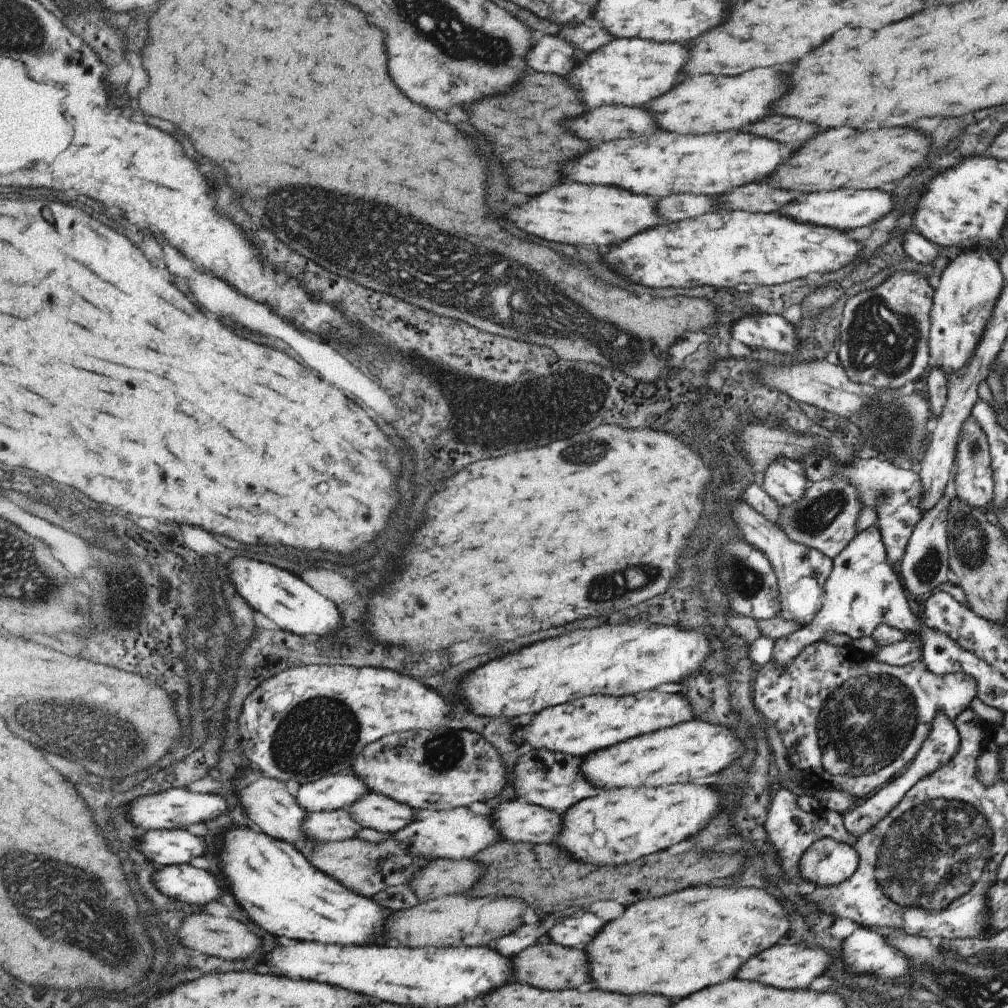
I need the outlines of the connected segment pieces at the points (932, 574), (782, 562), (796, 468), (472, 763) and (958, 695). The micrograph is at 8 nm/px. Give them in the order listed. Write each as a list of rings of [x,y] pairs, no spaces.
[[[944,495],[931,510],[921,516],[909,535],[904,553],[899,562],[898,575],[903,580],[903,586],[913,596],[923,596],[933,592],[936,587],[947,580],[948,552],[946,520],[948,515],[948,500]]]
[[[742,501],[732,502],[731,518],[736,526],[738,536],[752,547],[759,549],[775,573],[778,584],[778,601],[780,609],[775,617],[797,623],[799,626],[809,624],[811,616],[821,603],[824,582],[829,576],[832,560],[818,550],[807,548],[791,542],[786,534],[772,522],[765,520],[754,508]]]
[[[775,457],[758,480],[762,491],[778,505],[788,505],[803,496],[808,480],[796,460]]]
[[[447,729],[445,732],[405,731],[383,737],[383,740],[365,748],[363,756],[354,760],[351,773],[362,778],[368,788],[377,793],[390,796],[414,809],[431,809],[434,811],[450,811],[457,807],[467,807],[473,802],[485,802],[498,794],[505,783],[505,770],[501,764],[499,752],[491,748],[491,744],[478,732],[467,729]]]
[[[818,640],[802,648],[796,657],[785,667],[775,665],[769,660],[761,666],[751,687],[753,706],[755,710],[761,712],[762,717],[767,720],[767,724],[773,725],[777,729],[777,732],[779,732],[781,742],[785,746],[785,756],[788,764],[793,768],[798,768],[800,776],[811,784],[811,786],[819,789],[846,792],[857,802],[864,800],[867,794],[871,794],[873,790],[877,790],[883,782],[892,780],[897,776],[897,772],[903,770],[903,766],[909,764],[914,759],[920,744],[925,740],[927,733],[930,731],[931,719],[934,719],[937,713],[945,713],[946,717],[952,722],[959,712],[968,708],[970,700],[975,696],[975,679],[964,672],[959,671],[937,676],[929,672],[920,660],[904,664],[900,667],[881,664],[874,661],[869,654],[855,648],[855,646],[843,645],[838,647],[827,644],[823,640]]]

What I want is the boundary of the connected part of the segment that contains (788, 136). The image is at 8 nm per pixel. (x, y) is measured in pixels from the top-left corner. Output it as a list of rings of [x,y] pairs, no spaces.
[[[765,116],[763,120],[749,124],[747,132],[753,136],[767,136],[767,140],[779,140],[783,144],[795,144],[795,148],[797,148],[805,140],[809,140],[817,132],[817,128],[813,124],[805,124],[805,122],[799,122],[795,118]]]

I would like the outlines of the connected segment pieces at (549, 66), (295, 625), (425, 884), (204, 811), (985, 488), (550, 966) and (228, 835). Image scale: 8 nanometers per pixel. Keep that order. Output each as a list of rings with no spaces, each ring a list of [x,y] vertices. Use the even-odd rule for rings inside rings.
[[[543,36],[535,42],[535,48],[527,52],[529,68],[564,77],[577,63],[586,59],[586,53],[572,48],[567,41],[555,36]]]
[[[237,556],[229,564],[229,572],[233,578],[233,580],[230,578],[230,581],[235,583],[239,594],[253,608],[259,609],[259,612],[263,612],[265,616],[274,620],[275,624],[279,624],[285,630],[297,632],[301,636],[313,636],[313,634],[327,636],[327,634],[337,632],[343,622],[341,612],[337,610],[337,606],[331,600],[321,596],[315,588],[305,584],[295,574],[281,570],[279,566],[259,562],[253,558],[245,558],[245,556]]]
[[[438,858],[429,860],[409,884],[424,903],[442,896],[463,895],[485,874],[485,868],[473,859]]]
[[[173,786],[172,789],[159,791],[150,795],[144,795],[133,799],[129,804],[129,820],[145,830],[181,829],[188,824],[199,824],[207,820],[217,818],[219,814],[229,810],[229,804],[223,796],[209,793],[190,792],[186,788],[180,789]]]
[[[971,416],[962,420],[952,472],[953,486],[957,498],[969,508],[986,510],[991,506],[992,500],[992,470],[990,467],[990,454],[986,434],[980,424]]]
[[[553,942],[547,944],[535,943],[521,949],[514,957],[511,957],[515,964],[515,978],[519,982],[531,984],[535,988],[545,988],[545,990],[565,990],[565,988],[575,988],[587,982],[587,958],[584,950],[564,947]]]
[[[232,826],[233,828],[231,828],[231,830],[227,830],[227,832],[223,834],[225,858],[223,858],[223,854],[221,854],[220,865],[223,867],[223,860],[225,860],[225,874],[223,874],[223,876],[227,876],[227,878],[222,878],[222,880],[229,880],[237,902],[245,908],[247,914],[249,914],[249,918],[251,918],[255,924],[259,924],[261,928],[265,928],[267,932],[271,932],[271,934],[275,934],[275,936],[289,936],[289,938],[295,938],[295,940],[315,940],[315,942],[325,942],[325,944],[327,944],[327,942],[331,942],[331,944],[375,944],[375,938],[377,938],[379,934],[383,934],[386,918],[391,912],[375,898],[372,899],[371,897],[361,896],[344,884],[341,884],[338,880],[330,877],[327,873],[321,872],[321,870],[315,868],[309,860],[307,853],[301,852],[294,844],[273,838],[272,836],[266,835],[263,831],[255,832],[253,828],[247,826]]]

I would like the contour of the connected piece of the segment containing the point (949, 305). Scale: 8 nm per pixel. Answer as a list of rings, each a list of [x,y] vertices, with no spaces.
[[[985,247],[961,250],[941,271],[938,284],[934,288],[929,311],[930,329],[928,351],[931,366],[940,368],[947,376],[958,371],[967,361],[978,338],[990,319],[997,296],[1000,296],[1004,278]]]

